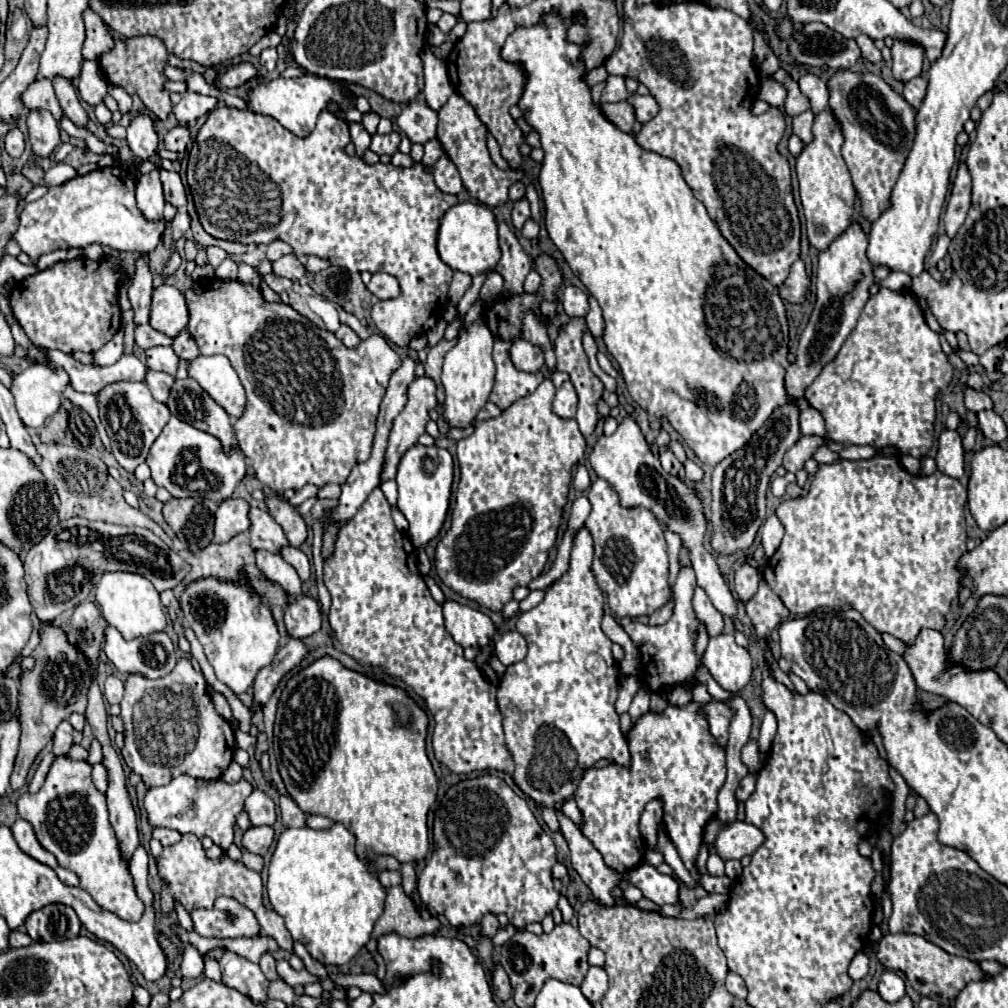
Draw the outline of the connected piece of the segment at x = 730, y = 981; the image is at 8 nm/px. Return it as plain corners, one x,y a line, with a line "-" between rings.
728,972
728,976
726,976
726,988
728,988
728,992
732,994
732,996
736,996
736,998
746,998
746,986
744,986
744,980
738,976
738,974
734,974
734,972

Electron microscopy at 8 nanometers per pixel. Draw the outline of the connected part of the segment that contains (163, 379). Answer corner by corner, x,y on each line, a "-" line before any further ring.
150,370
148,376
146,376
146,384
148,384
148,388
152,390
152,396
154,396
158,402
162,402
162,404
168,402
168,394
170,394
172,382
174,382
174,378
168,376
168,374
164,374
164,372
154,372
154,370

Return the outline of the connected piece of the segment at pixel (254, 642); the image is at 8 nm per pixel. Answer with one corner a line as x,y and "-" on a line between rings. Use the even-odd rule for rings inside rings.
204,578
184,590
180,606
186,624
196,632
200,644
204,646
208,662
218,680
236,696
246,692
256,674
268,666
278,652
280,634
268,602
258,594
252,594
248,586

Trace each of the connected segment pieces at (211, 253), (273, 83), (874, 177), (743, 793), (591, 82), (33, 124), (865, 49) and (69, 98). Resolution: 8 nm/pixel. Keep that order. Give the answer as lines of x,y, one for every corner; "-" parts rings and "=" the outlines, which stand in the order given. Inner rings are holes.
208,246
206,248
206,256
208,256
208,262
216,268
226,258
226,252
222,248
218,248
218,246
=
306,74
302,78
274,78
270,82
262,82
248,90
246,110
274,118
276,122
280,122
286,130
290,130
296,136
308,136
316,126
318,114
326,110
328,100
336,100
342,106
342,110
348,110
350,106
354,106
344,96
344,92
348,92
344,84
338,84
338,82
332,82
328,78
320,78
314,74
=
838,70
828,78
828,110
836,114
844,134
842,158
852,172
854,188
860,196
862,216
874,222
884,210
890,208
890,194
900,176
916,136
916,110
902,104
902,96
876,74
=
750,772
746,778
742,778
740,786
736,788
736,800
746,800
754,792
754,784
756,784
756,772
=
604,65
599,66
598,68
594,68
587,74
587,84
591,88
596,84
605,81
608,78
609,74
606,72
606,68
=
32,110
28,114
28,136
34,156
46,158
60,144
58,122
48,114
48,110
=
866,34
858,36
858,38
856,38
856,44
860,46
860,50
862,50
862,56
864,56
868,62
876,64
876,62
880,62
880,60
882,60
882,54
880,54
880,50
874,46
874,42
872,42
872,38
870,38
870,36
866,36
=
56,78
54,80
54,90
56,90
56,96
60,100
60,106
64,110
64,114
80,128
86,128
88,126
88,114
86,110
82,108
80,100
78,100
78,94
72,86
70,80
66,78

